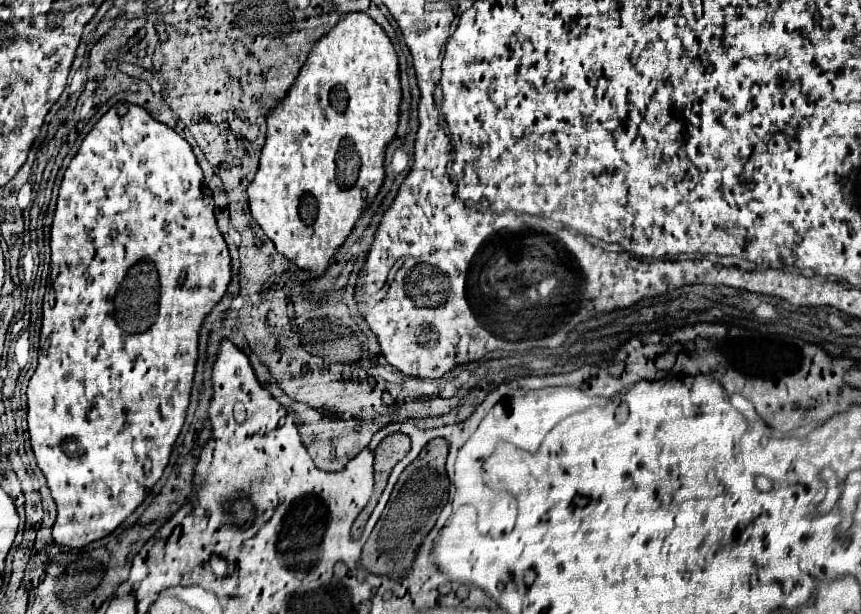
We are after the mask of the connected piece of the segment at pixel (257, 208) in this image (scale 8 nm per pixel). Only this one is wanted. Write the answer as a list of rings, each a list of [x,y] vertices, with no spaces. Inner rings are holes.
[[[350,12],[312,48],[296,84],[268,114],[268,136],[260,168],[248,186],[250,212],[276,250],[314,278],[322,276],[332,264],[336,250],[350,236],[384,182],[384,156],[398,130],[400,102],[400,68],[390,38],[368,14]],[[336,86],[348,92],[348,110],[344,114],[338,114],[330,104],[330,92]]]

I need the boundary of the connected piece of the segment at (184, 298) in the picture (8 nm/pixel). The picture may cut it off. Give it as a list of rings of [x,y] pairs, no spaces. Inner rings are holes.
[[[120,104],[110,108],[92,132],[84,138],[78,154],[66,168],[58,204],[52,222],[52,274],[56,274],[52,287],[46,288],[42,306],[42,332],[40,332],[40,358],[38,368],[28,384],[28,428],[32,450],[40,470],[48,480],[48,488],[58,508],[54,524],[54,542],[68,548],[82,548],[94,540],[108,536],[122,520],[126,520],[146,498],[150,488],[168,466],[172,446],[186,420],[190,404],[190,390],[198,362],[198,340],[204,318],[222,300],[230,280],[230,254],[228,246],[216,226],[214,200],[210,188],[204,184],[202,168],[190,144],[166,124],[156,122],[142,106]]]

